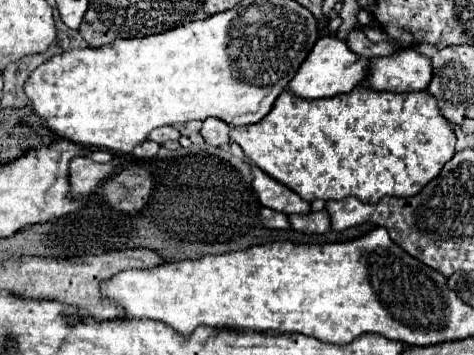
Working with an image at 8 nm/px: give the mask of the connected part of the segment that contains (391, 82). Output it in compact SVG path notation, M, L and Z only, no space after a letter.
M403 48L391 56L373 58L367 84L373 90L413 92L427 90L431 76L431 58L415 52L413 48Z

